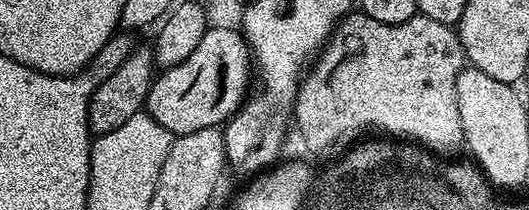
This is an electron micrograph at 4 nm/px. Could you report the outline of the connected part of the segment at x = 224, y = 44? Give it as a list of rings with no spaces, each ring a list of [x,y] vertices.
[[[209,28],[206,35],[202,35],[202,43],[198,43],[198,47],[194,47],[190,59],[163,70],[153,80],[151,90],[145,101],[145,108],[151,118],[168,129],[173,135],[193,133],[203,129],[215,129],[223,126],[244,104],[250,93],[248,80],[253,80],[253,77],[252,51],[248,47],[248,42],[244,40],[243,32],[240,29]]]

